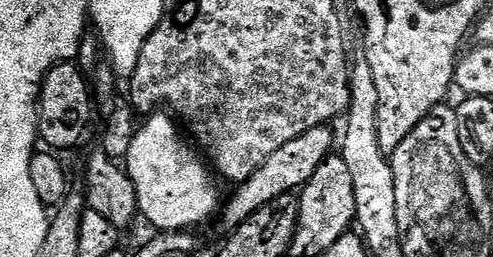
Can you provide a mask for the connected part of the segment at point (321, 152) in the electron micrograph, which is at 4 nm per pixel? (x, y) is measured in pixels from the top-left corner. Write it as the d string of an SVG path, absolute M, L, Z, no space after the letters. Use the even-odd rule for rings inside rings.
M323 125L308 129L308 133L300 137L292 137L292 141L288 141L284 149L276 149L276 153L272 153L272 157L268 157L268 161L264 161L264 165L260 165L260 169L252 173L252 177L237 184L233 188L234 196L227 203L225 200L220 211L220 220L222 219L223 225L226 226L225 230L234 231L244 221L248 221L248 217L252 217L256 209L264 209L268 201L276 201L276 197L301 192L306 183L312 181L312 173L316 173L316 169L320 169L323 161L335 150L334 135L330 129L329 126Z

